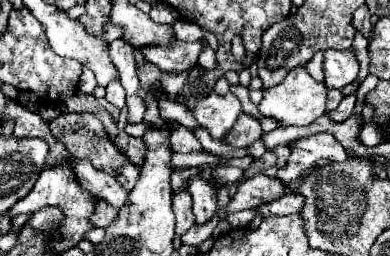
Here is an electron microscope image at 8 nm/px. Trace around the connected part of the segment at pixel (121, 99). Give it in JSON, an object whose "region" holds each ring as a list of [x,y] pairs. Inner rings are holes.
{"region":[[[119,78],[113,80],[113,82],[105,88],[105,98],[107,98],[113,106],[117,106],[119,110],[125,110],[125,108],[127,108],[127,104],[125,104],[125,90],[123,90]]]}

